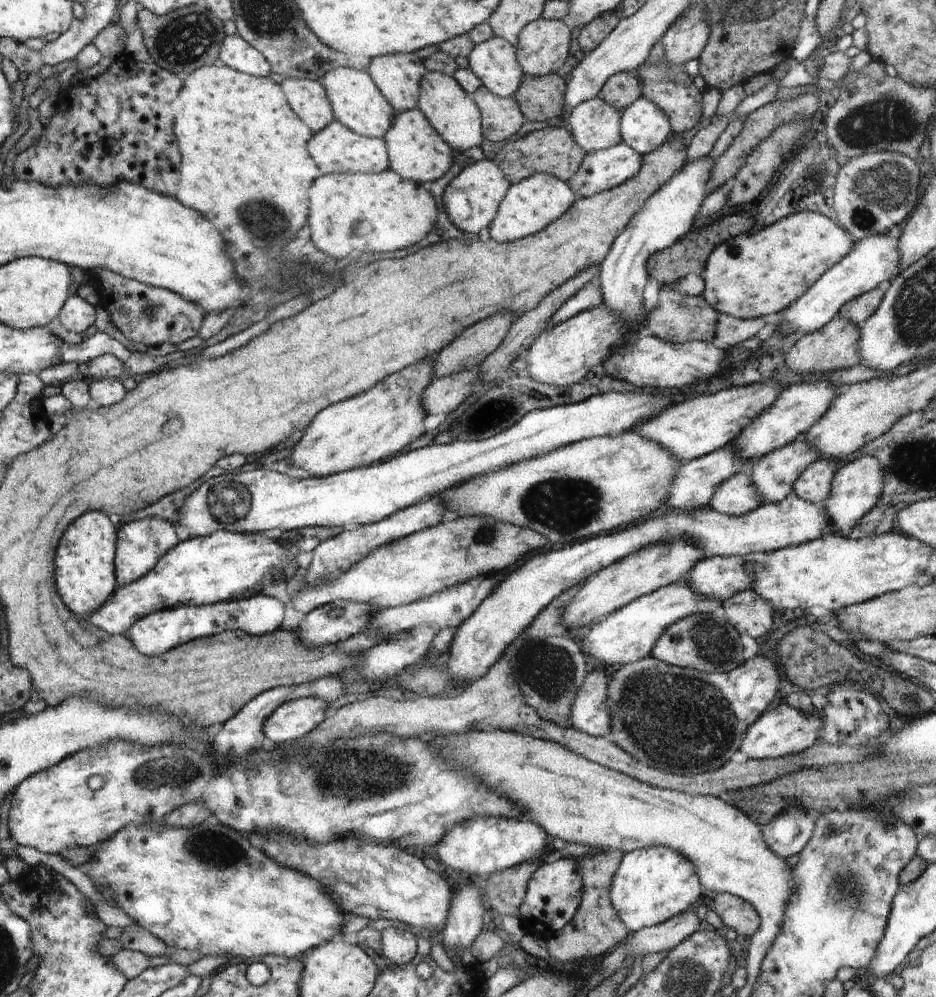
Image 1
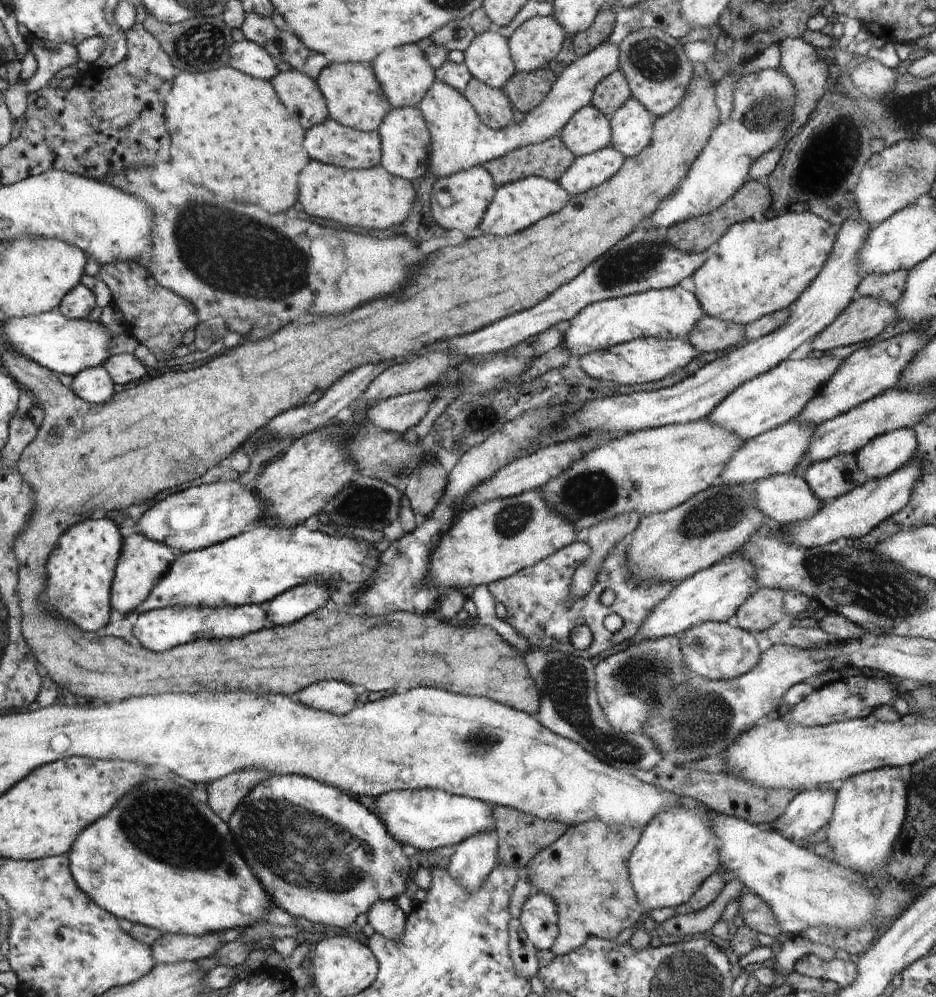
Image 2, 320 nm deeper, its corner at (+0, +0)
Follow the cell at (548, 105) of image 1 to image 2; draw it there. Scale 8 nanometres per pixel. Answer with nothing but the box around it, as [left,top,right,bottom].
[502,66,556,114]

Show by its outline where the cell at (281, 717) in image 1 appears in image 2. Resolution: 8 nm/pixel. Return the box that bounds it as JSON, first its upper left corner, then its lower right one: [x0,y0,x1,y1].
[292,681,359,715]

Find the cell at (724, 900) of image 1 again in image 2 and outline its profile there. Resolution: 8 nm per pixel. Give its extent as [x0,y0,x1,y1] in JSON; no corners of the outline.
[737,891,782,938]

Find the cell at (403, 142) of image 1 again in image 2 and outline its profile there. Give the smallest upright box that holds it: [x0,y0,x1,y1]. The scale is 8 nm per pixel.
[378,106,431,180]

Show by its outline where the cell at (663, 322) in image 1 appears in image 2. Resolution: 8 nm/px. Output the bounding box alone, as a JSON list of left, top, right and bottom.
[688,315,745,353]

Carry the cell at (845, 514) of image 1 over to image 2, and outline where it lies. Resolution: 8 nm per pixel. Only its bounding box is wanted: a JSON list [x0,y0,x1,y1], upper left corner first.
[857,428,918,479]

